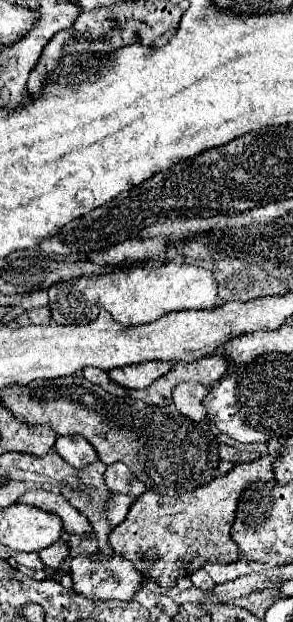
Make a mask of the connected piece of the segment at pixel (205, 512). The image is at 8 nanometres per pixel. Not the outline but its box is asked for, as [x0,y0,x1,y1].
[109,452,277,588]

